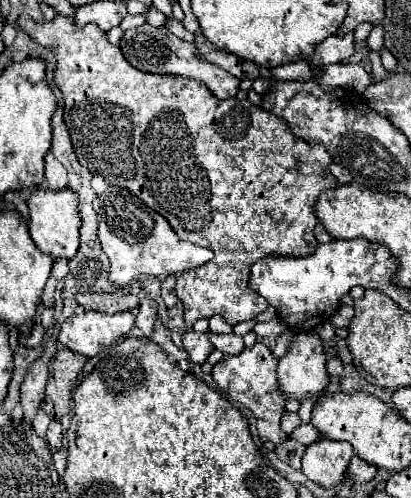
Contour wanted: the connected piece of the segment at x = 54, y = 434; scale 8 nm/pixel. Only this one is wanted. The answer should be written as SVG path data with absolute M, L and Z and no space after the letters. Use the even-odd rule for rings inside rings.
M52 420L50 422L50 428L48 428L48 434L46 434L46 440L50 446L56 446L60 448L62 446L62 424L58 420Z

